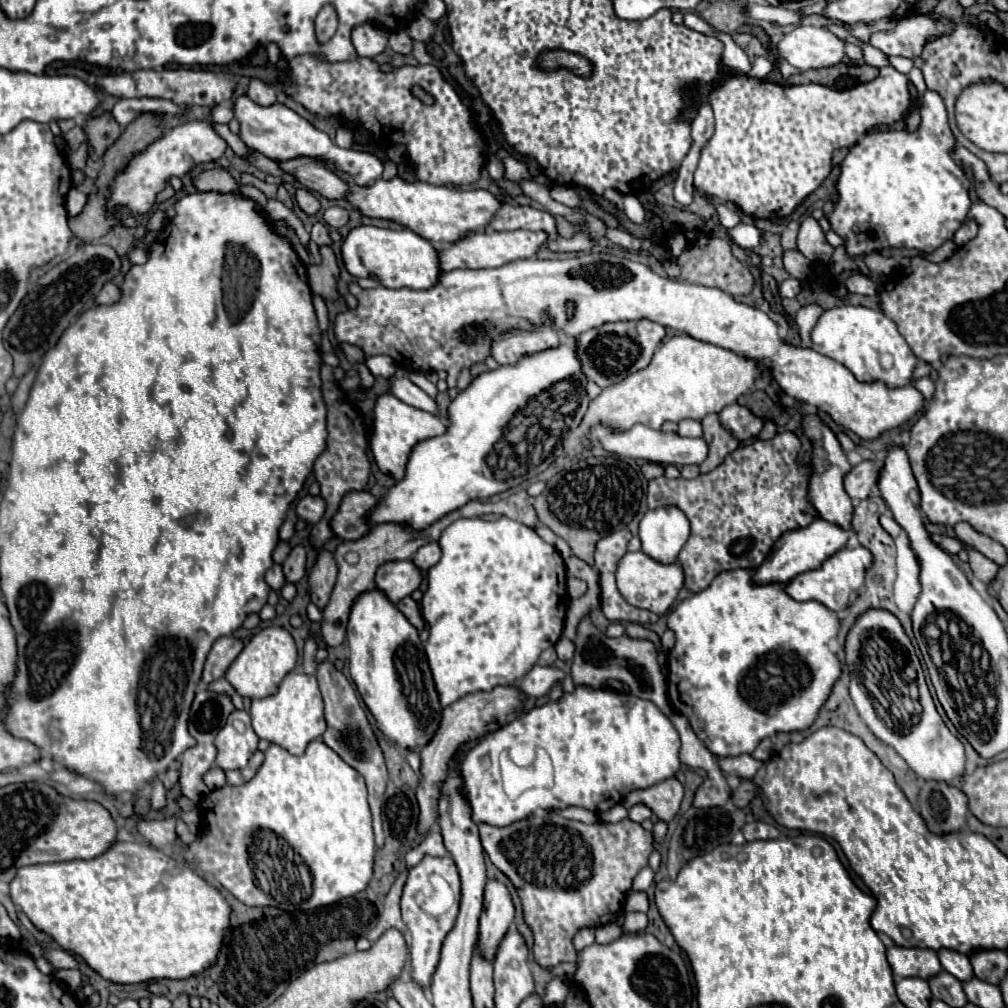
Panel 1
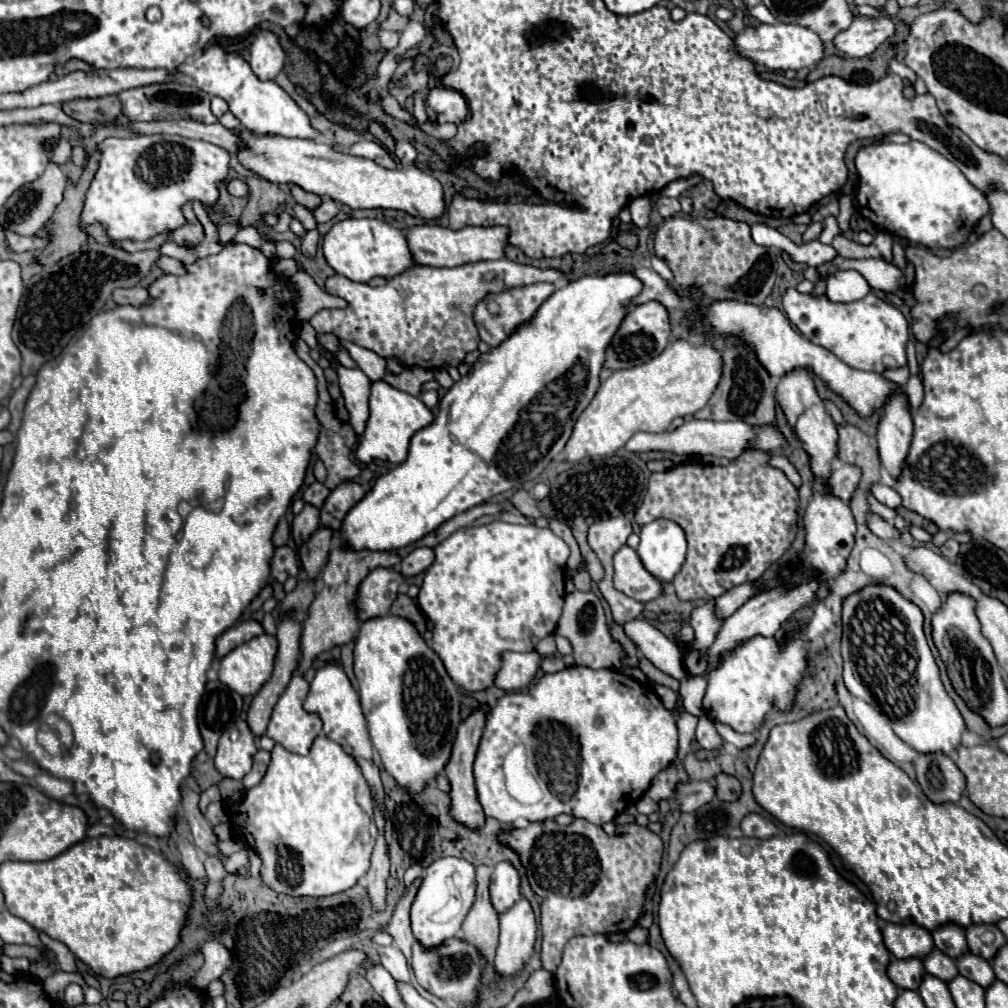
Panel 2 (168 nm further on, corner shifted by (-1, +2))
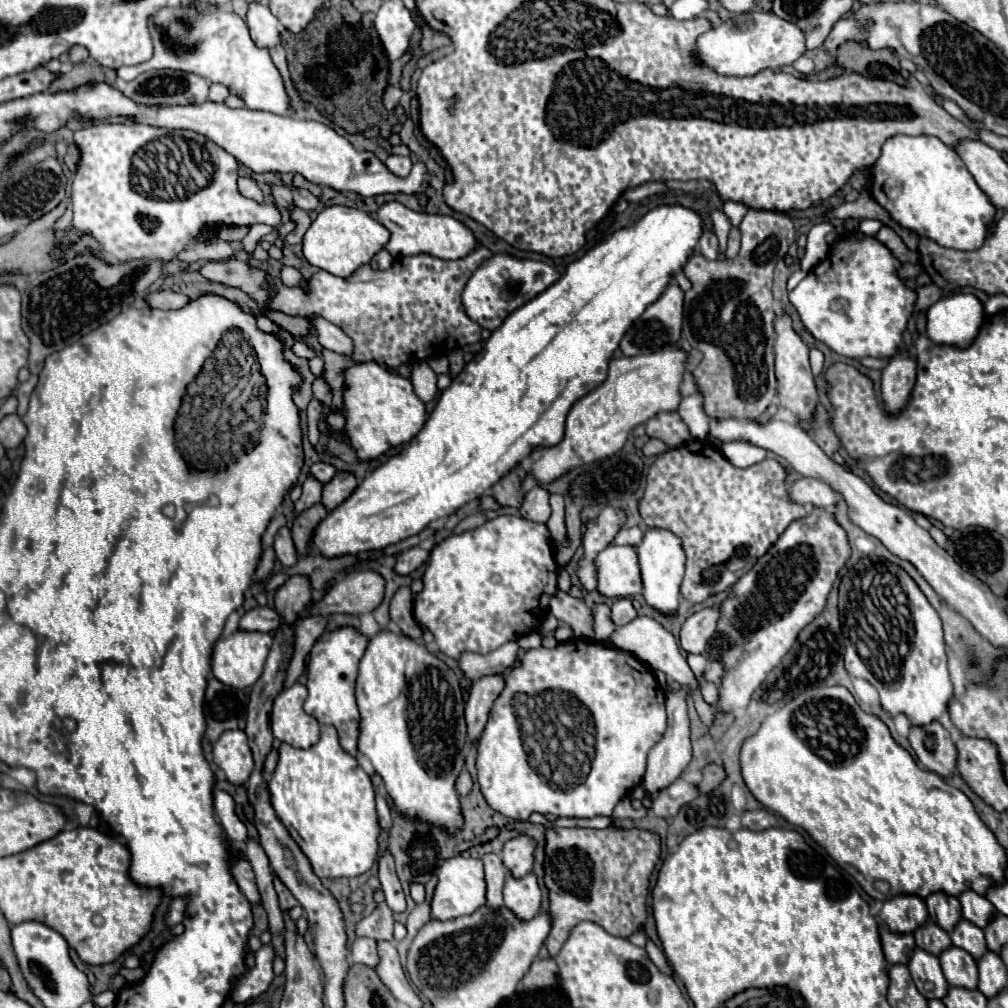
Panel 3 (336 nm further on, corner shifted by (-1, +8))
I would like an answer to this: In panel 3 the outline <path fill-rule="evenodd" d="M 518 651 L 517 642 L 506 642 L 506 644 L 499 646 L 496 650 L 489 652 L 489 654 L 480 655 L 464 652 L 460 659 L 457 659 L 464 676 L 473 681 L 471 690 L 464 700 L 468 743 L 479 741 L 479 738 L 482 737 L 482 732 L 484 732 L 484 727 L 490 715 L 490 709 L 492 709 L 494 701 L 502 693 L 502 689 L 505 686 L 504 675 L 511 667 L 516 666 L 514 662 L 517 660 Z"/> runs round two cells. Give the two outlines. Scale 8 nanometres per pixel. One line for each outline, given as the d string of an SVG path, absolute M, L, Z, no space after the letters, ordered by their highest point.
M506 642L485 655L464 652L457 662L464 676L472 681L488 675L504 676L511 667L516 666L514 662L517 660L518 651L517 642Z
M488 675L473 681L471 690L464 700L468 743L479 741L482 737L490 709L504 686L503 675Z

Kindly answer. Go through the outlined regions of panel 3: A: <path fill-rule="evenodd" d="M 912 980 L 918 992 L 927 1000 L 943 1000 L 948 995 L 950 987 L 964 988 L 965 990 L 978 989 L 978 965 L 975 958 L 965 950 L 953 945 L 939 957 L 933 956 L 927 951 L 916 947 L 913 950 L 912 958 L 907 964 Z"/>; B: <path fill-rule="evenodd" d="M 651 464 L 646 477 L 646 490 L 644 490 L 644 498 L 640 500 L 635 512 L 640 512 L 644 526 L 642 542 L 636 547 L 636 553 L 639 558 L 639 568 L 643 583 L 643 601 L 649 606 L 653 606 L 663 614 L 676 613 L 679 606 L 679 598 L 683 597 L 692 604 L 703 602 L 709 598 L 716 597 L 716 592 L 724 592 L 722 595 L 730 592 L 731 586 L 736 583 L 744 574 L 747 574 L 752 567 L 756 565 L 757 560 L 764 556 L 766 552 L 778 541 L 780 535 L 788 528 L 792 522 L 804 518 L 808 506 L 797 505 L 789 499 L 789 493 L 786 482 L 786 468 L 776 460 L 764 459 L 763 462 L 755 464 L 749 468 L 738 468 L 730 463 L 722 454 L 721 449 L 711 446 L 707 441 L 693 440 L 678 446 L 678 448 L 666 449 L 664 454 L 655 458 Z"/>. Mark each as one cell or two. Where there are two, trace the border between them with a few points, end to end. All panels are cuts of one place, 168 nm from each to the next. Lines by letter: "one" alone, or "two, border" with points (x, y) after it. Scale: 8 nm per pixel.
A: two, border (939, 957), (941, 971), (950, 986)
B: two, border (644, 528), (669, 529), (680, 539), (686, 558), (684, 573), (679, 586), (681, 596)

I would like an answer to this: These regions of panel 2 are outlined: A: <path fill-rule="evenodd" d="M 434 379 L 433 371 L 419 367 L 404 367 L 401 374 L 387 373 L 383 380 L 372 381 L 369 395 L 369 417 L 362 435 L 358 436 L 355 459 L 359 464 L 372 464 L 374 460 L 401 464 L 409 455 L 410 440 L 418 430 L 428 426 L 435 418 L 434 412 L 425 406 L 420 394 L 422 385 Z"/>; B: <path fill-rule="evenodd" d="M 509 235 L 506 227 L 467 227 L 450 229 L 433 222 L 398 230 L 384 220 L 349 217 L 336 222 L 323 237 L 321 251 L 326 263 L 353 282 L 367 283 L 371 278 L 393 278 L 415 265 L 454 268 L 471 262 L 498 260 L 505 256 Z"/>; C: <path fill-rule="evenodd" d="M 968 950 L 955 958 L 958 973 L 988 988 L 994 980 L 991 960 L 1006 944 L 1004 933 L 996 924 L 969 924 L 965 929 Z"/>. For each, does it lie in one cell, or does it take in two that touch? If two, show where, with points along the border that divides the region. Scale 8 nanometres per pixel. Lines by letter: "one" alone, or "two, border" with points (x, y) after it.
A: two, border (383, 380), (397, 389), (407, 391), (419, 397)
B: two, border (405, 231), (404, 238), (407, 241), (408, 252), (415, 264)
C: two, border (968, 950), (979, 955), (990, 961)

